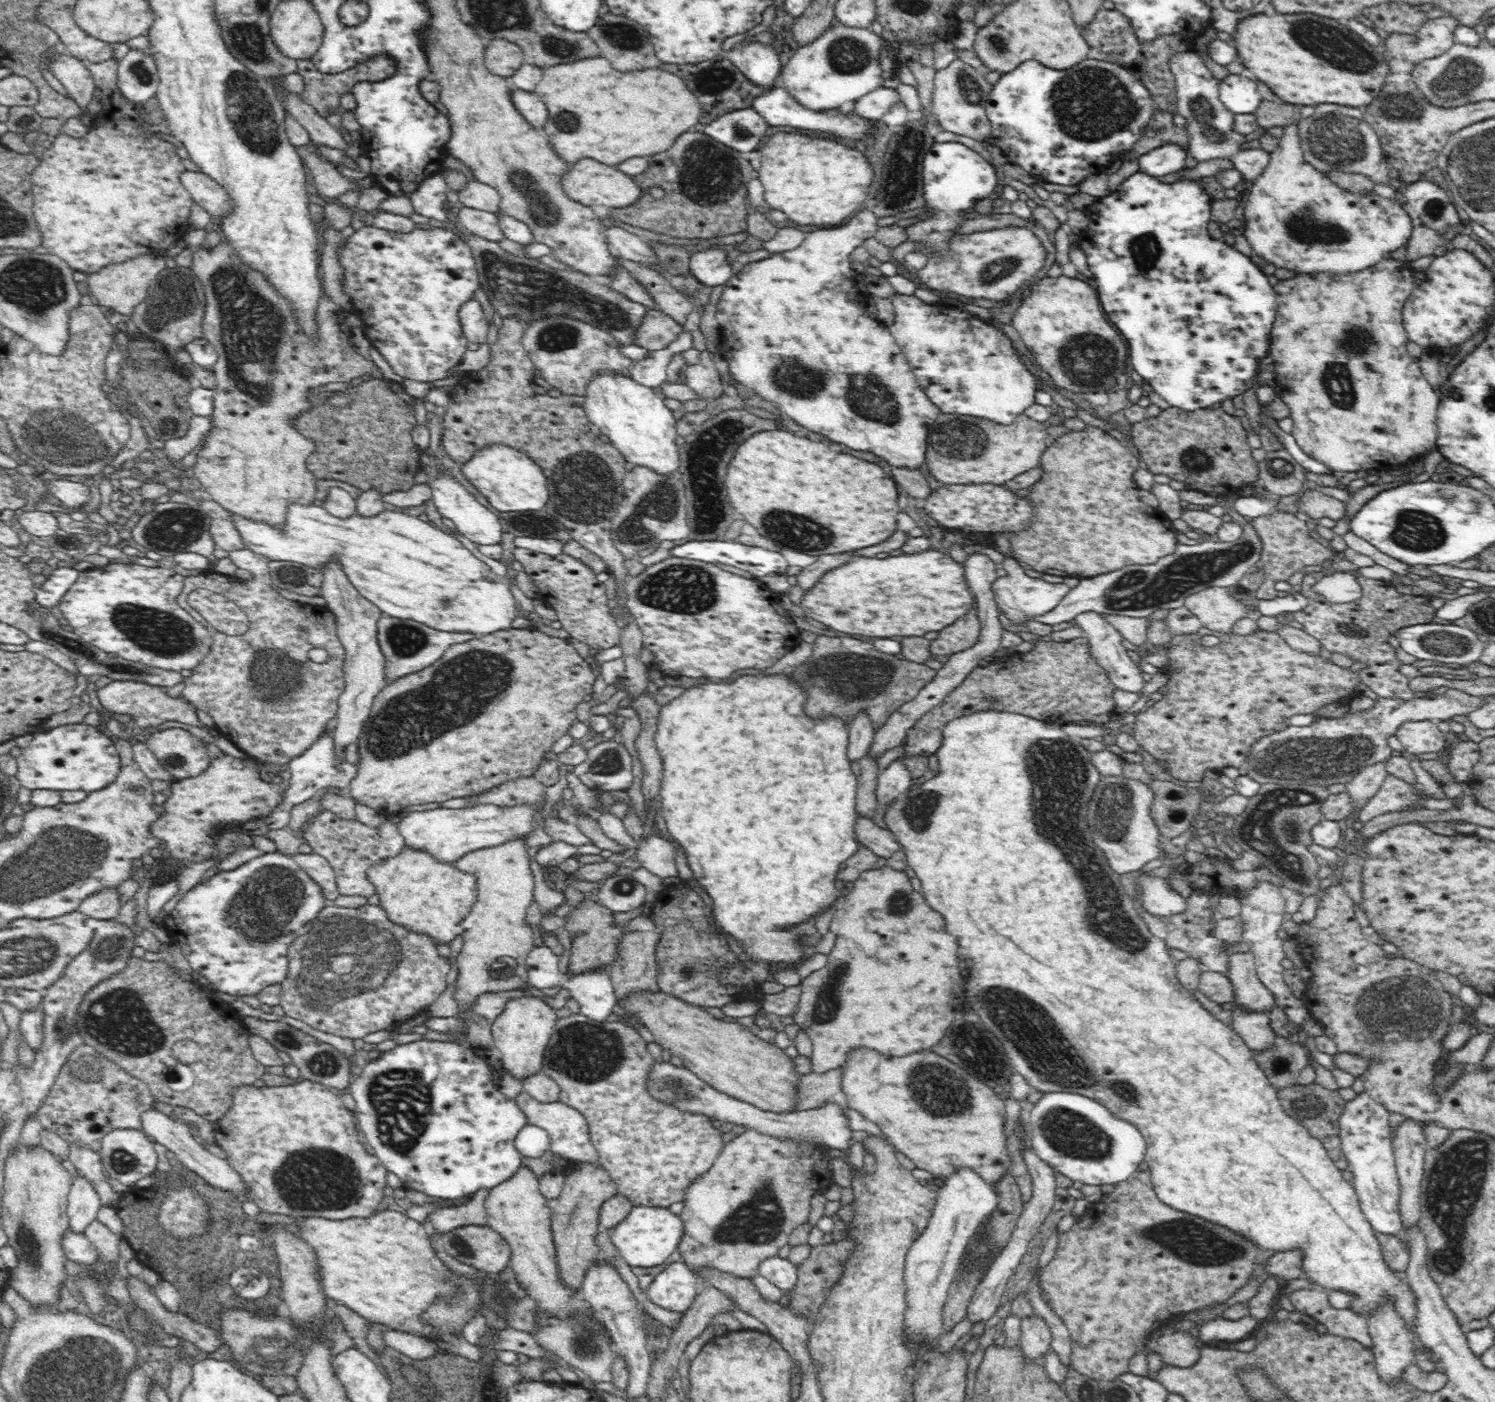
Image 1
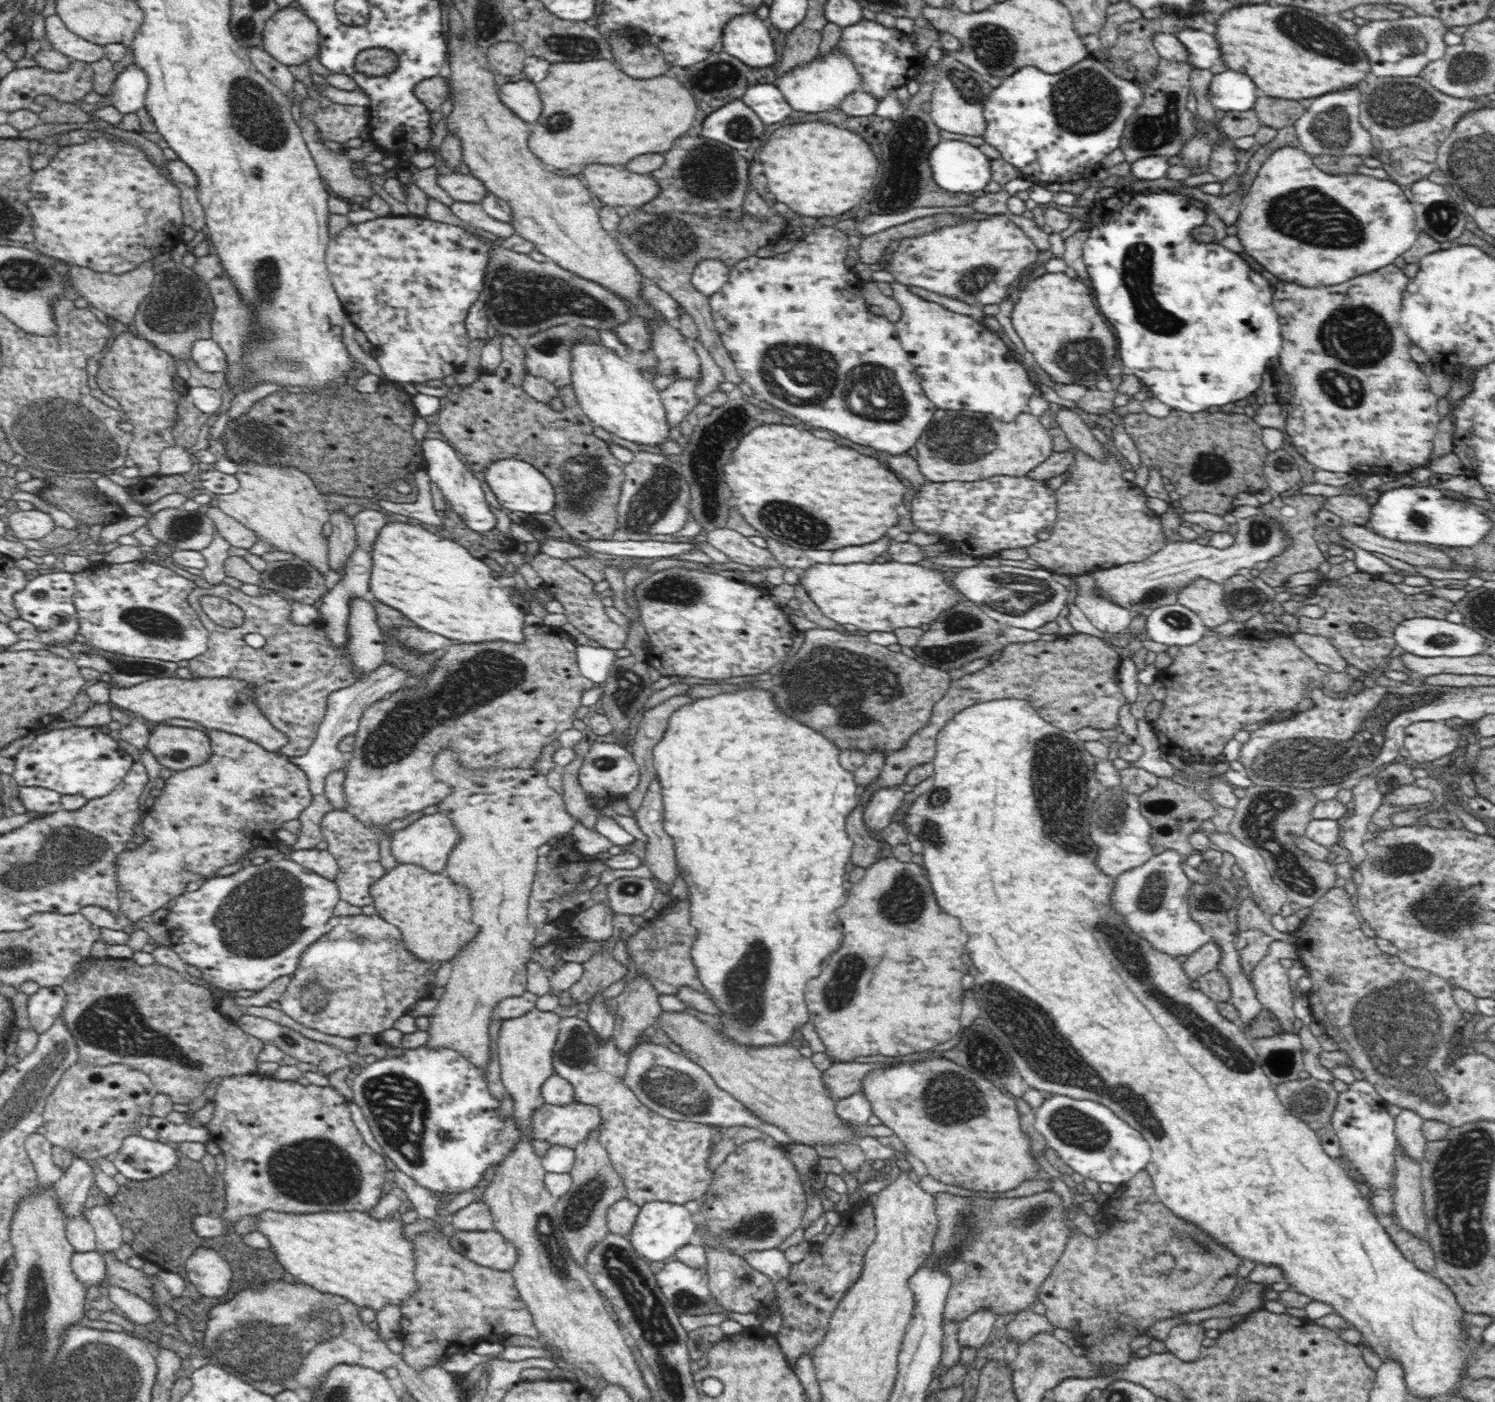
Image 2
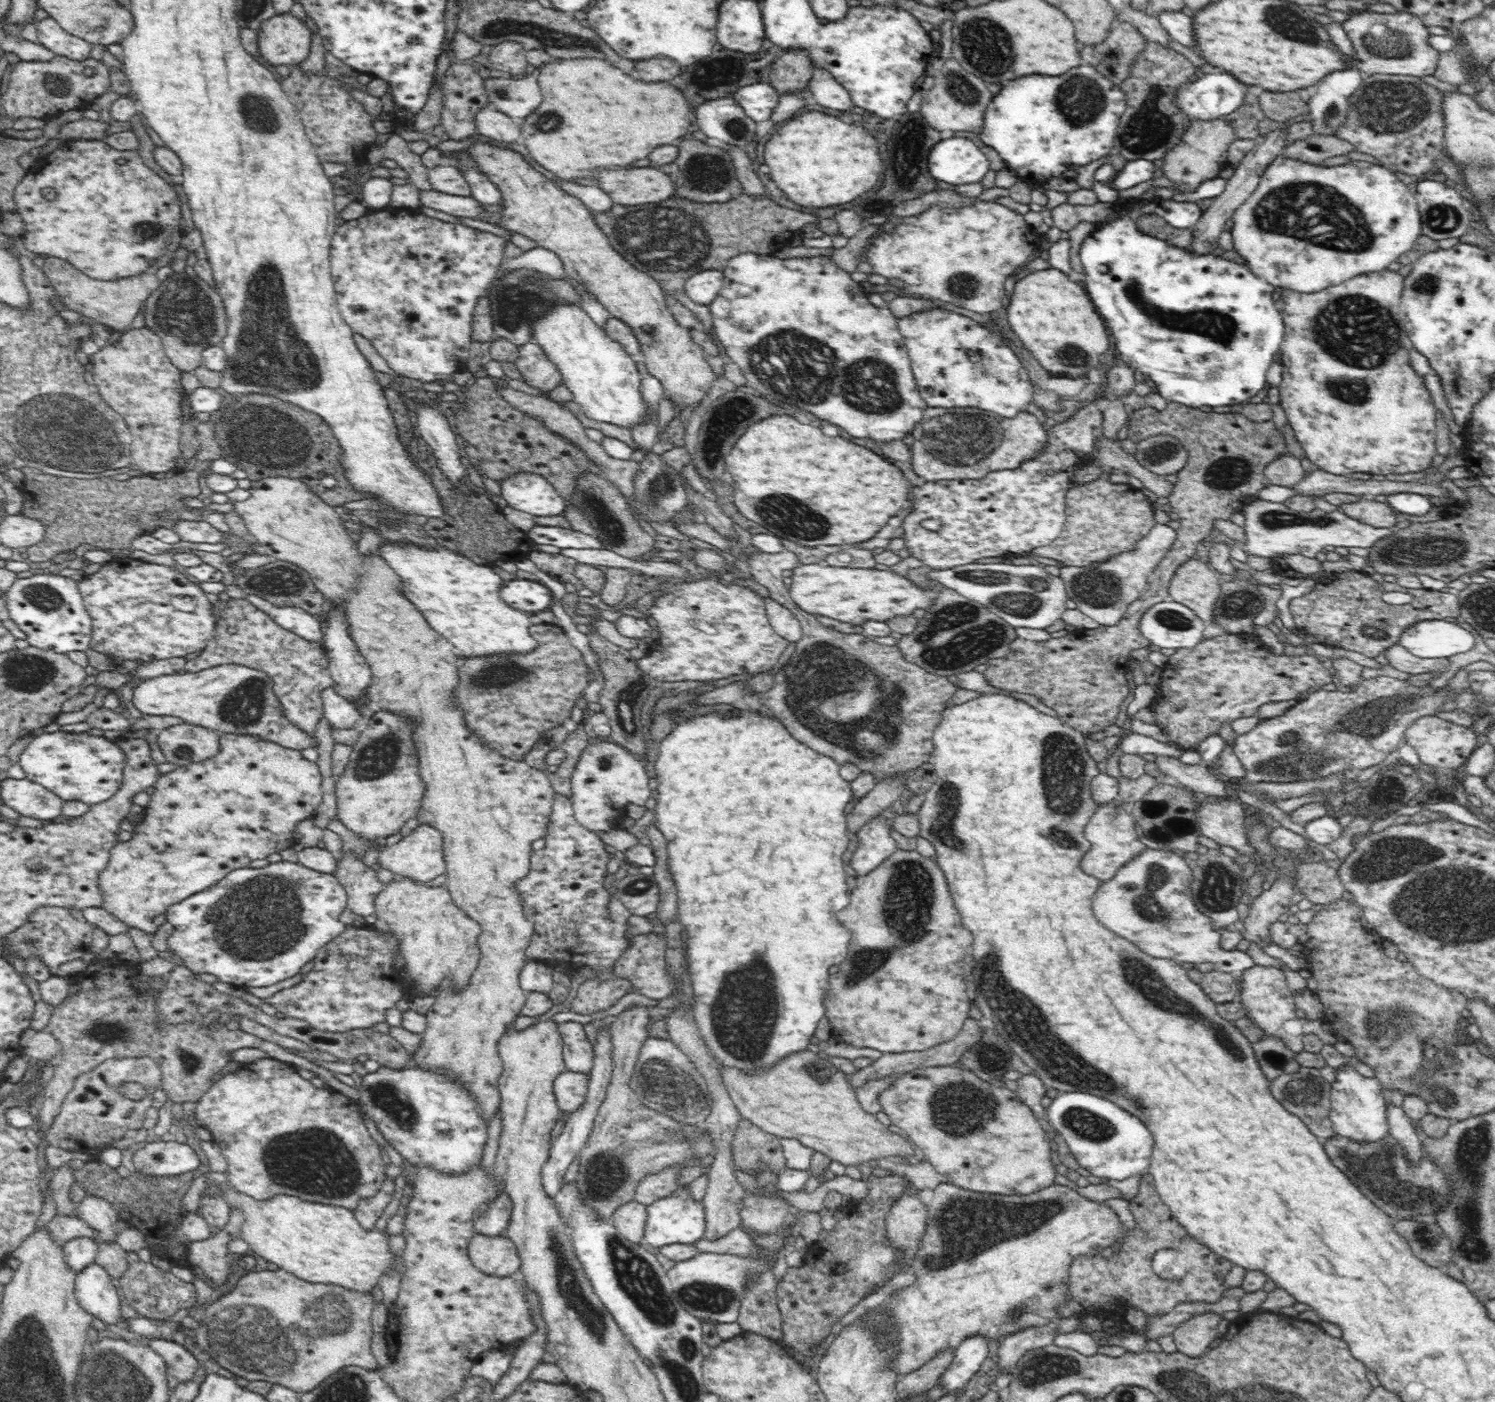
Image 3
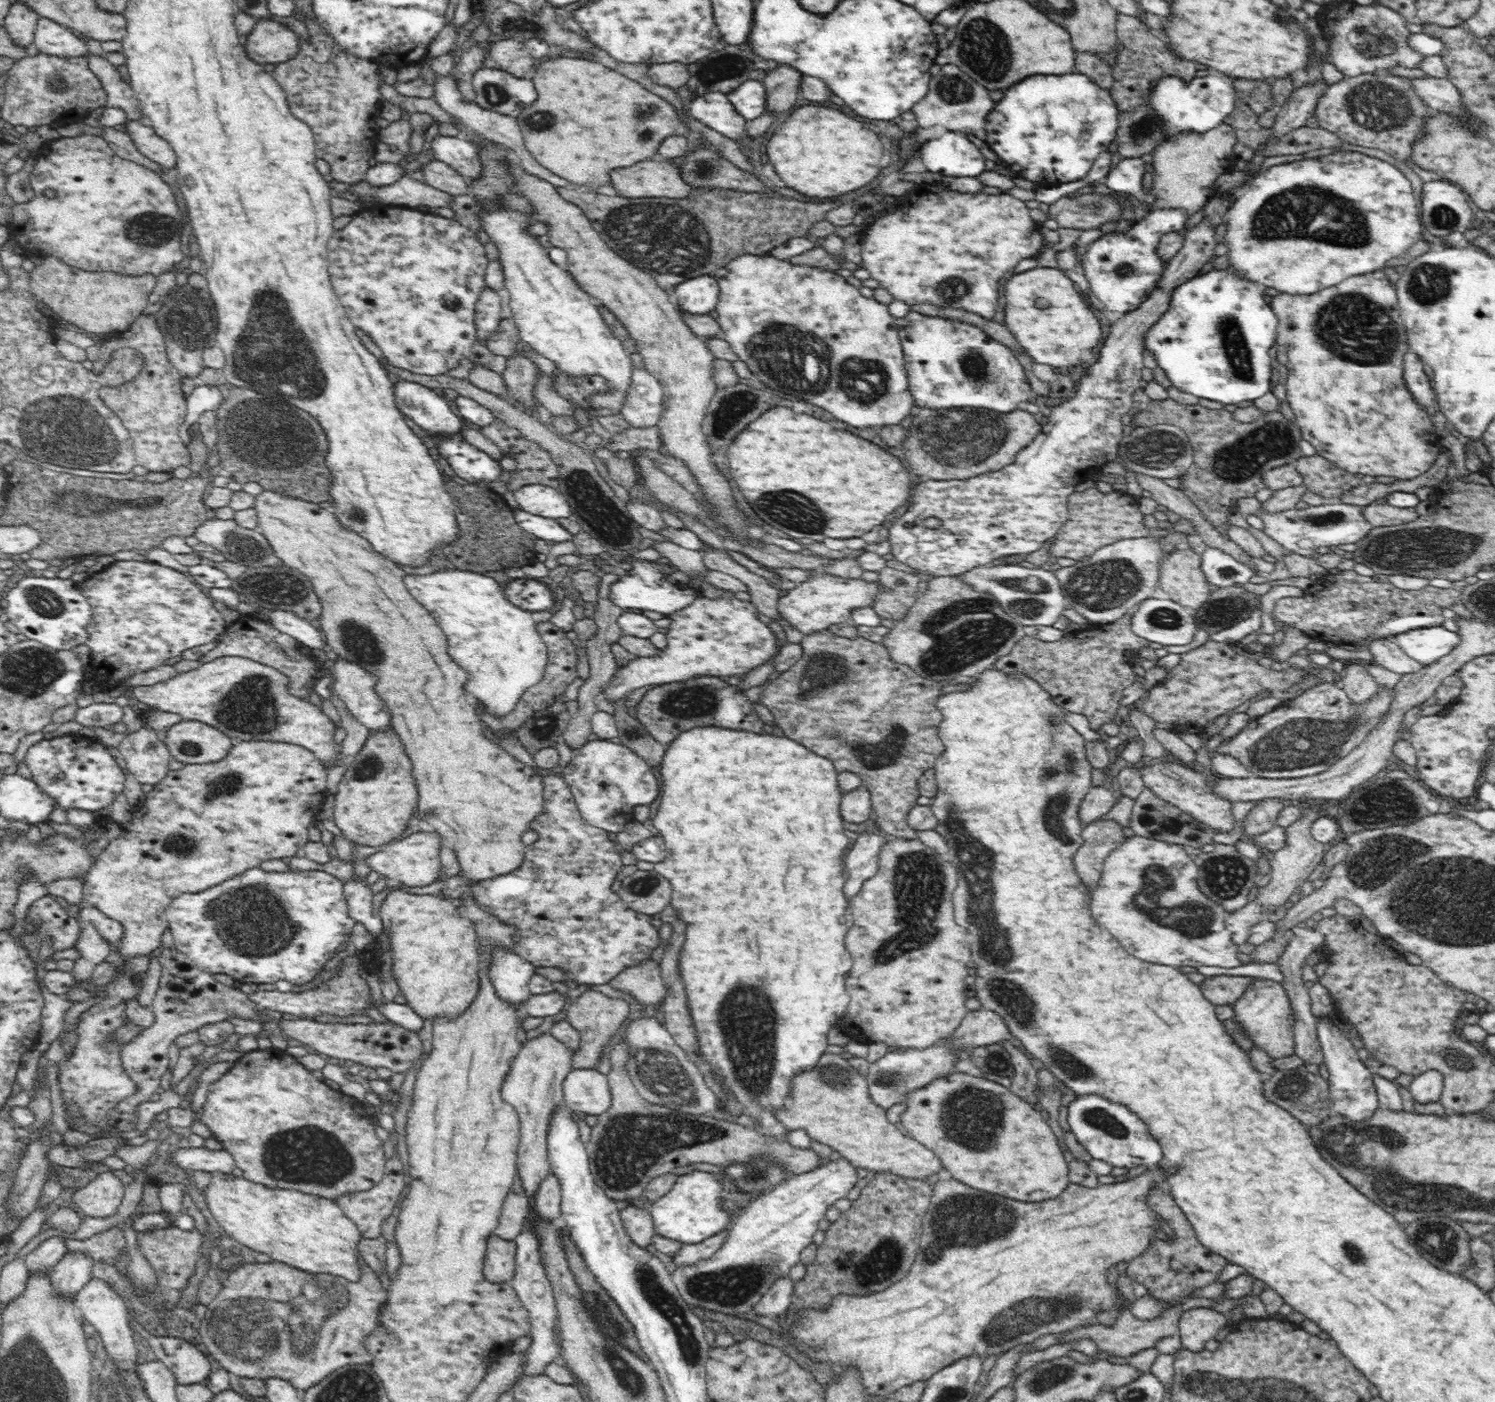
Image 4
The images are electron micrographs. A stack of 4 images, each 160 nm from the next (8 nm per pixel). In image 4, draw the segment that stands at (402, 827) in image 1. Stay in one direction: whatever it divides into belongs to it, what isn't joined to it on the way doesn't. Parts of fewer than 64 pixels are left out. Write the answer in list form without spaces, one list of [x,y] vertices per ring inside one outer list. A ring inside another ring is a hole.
[[[419,831],[401,840],[390,841],[383,845],[378,852],[365,857],[365,862],[374,872],[378,872],[390,880],[396,880],[404,886],[416,886],[416,888],[428,886],[438,880],[441,839],[440,834],[436,832]]]

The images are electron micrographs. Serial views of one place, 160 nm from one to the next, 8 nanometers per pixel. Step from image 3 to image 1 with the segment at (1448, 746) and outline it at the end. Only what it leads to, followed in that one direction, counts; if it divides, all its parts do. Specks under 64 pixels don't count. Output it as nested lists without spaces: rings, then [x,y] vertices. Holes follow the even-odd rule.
[[[1434,721],[1404,722],[1395,736],[1405,752],[1415,756],[1424,752],[1440,752],[1446,746],[1446,736]]]

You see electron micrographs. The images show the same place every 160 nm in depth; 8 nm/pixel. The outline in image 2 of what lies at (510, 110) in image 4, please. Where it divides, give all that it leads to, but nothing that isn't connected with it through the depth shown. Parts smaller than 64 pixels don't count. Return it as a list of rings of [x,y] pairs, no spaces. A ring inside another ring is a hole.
[[[530,79],[517,82],[501,81],[499,97],[511,111],[526,122],[533,123],[542,112],[542,102],[536,85]]]

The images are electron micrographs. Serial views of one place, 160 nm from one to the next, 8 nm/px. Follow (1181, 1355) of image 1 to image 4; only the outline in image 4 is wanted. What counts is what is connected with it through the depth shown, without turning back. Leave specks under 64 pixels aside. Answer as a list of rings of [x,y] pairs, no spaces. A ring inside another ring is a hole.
[[[1195,1308],[1183,1312],[1179,1317],[1177,1330],[1181,1336],[1182,1348],[1192,1352],[1204,1350],[1204,1344],[1212,1340],[1236,1312],[1222,1315],[1211,1308]]]

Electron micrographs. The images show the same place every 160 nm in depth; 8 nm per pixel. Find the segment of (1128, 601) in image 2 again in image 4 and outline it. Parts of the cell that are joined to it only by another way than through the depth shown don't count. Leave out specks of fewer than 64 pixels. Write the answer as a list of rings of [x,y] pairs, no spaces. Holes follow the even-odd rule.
[[[1252,496],[1238,499],[1235,510],[1243,515],[1259,516],[1263,520],[1263,531],[1270,538],[1293,553],[1309,557],[1316,551],[1330,550],[1339,544],[1356,544],[1357,540],[1366,536],[1373,527],[1362,515],[1361,506],[1336,501],[1327,501],[1326,504],[1319,506],[1306,506],[1303,509],[1294,506],[1272,514],[1263,510],[1263,503]]]

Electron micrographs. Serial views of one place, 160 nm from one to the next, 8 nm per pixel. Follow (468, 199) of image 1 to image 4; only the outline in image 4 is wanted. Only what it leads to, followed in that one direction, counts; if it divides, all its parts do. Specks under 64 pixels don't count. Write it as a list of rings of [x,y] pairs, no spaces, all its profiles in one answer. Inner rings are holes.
[[[438,159],[430,161],[423,166],[424,183],[448,195],[459,196],[470,193],[469,182],[454,168]]]

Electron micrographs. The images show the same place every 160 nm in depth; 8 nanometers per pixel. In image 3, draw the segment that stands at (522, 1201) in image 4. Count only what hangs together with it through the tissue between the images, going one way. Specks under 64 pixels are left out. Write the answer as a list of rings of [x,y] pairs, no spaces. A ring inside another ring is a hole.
[[[501,1194],[492,1203],[485,1205],[474,1216],[474,1229],[486,1236],[503,1235],[510,1224],[511,1199]]]

